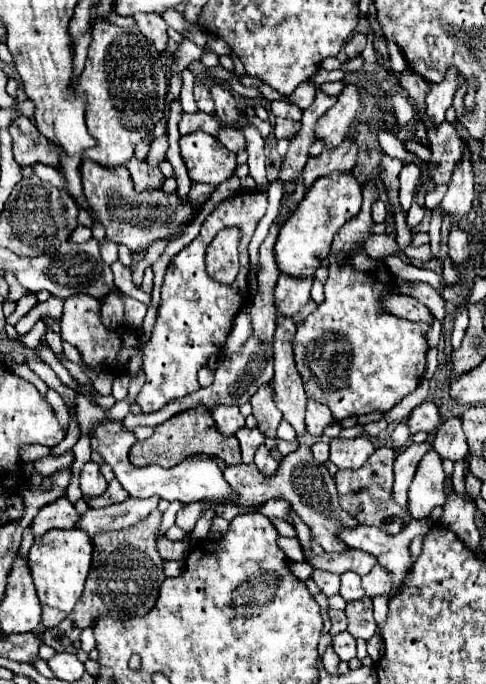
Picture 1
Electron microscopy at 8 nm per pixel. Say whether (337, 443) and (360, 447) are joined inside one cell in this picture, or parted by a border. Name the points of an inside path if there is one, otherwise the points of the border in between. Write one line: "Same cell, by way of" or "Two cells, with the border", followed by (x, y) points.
Same cell, by way of (349, 445)

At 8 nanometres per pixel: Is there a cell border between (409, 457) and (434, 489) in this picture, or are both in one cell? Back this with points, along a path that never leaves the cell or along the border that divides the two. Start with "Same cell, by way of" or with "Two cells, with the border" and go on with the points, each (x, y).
Two cells, with the border (407, 510), (409, 506), (409, 487), (415, 476), (418, 464), (424, 457), (424, 454), (433, 449)

